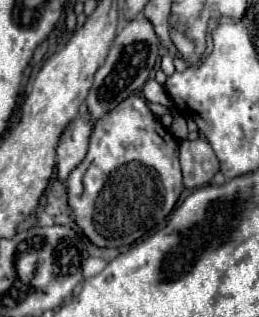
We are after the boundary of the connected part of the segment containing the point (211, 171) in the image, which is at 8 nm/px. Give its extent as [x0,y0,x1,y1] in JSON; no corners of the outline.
[179,137,219,189]

